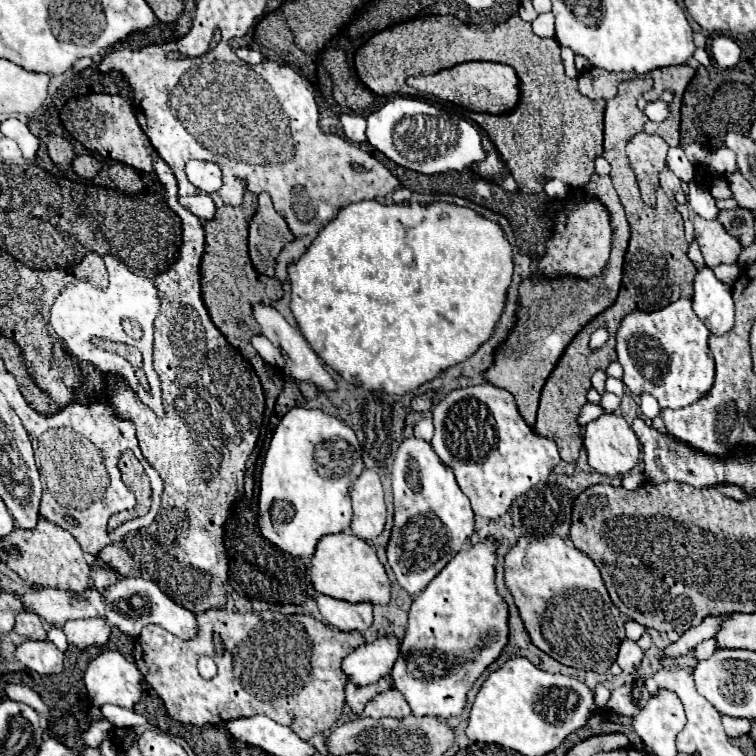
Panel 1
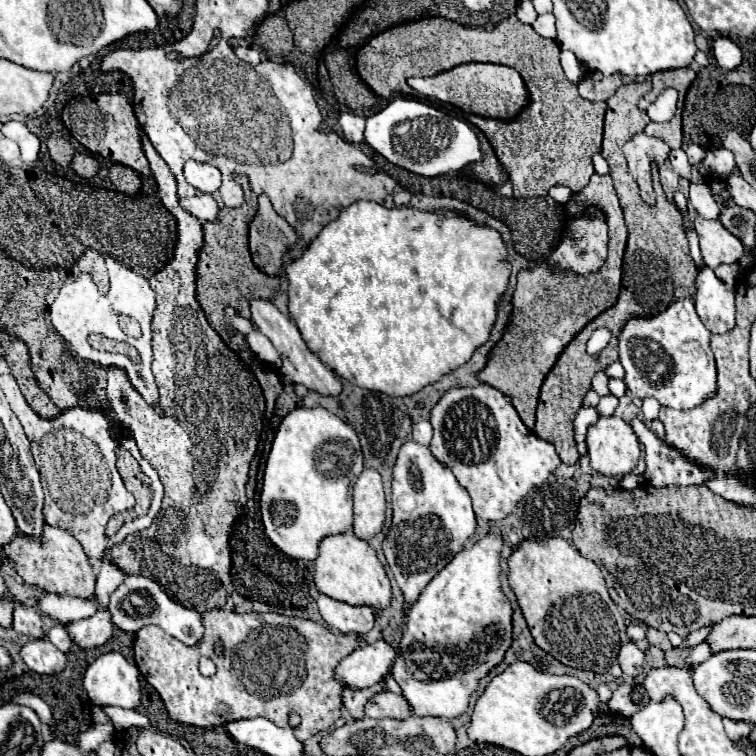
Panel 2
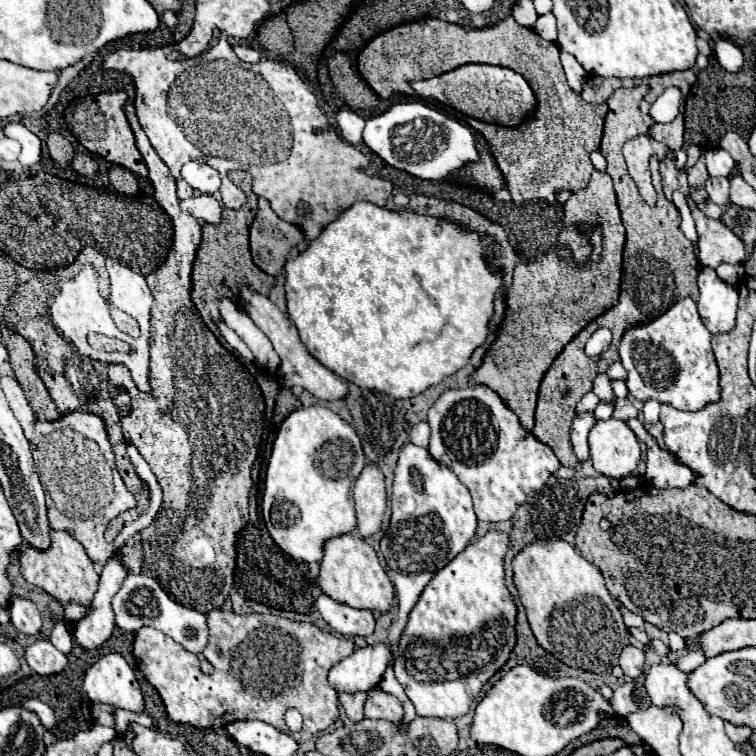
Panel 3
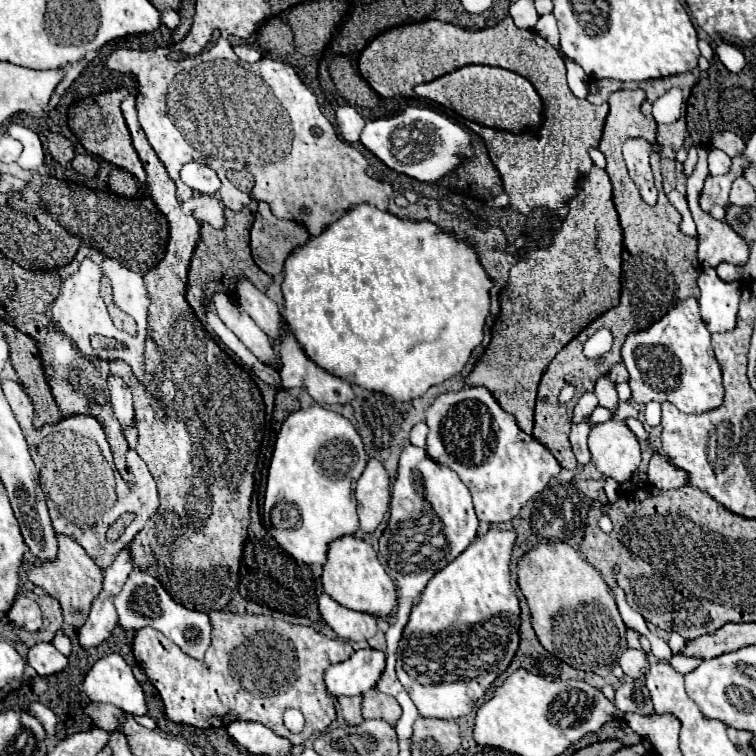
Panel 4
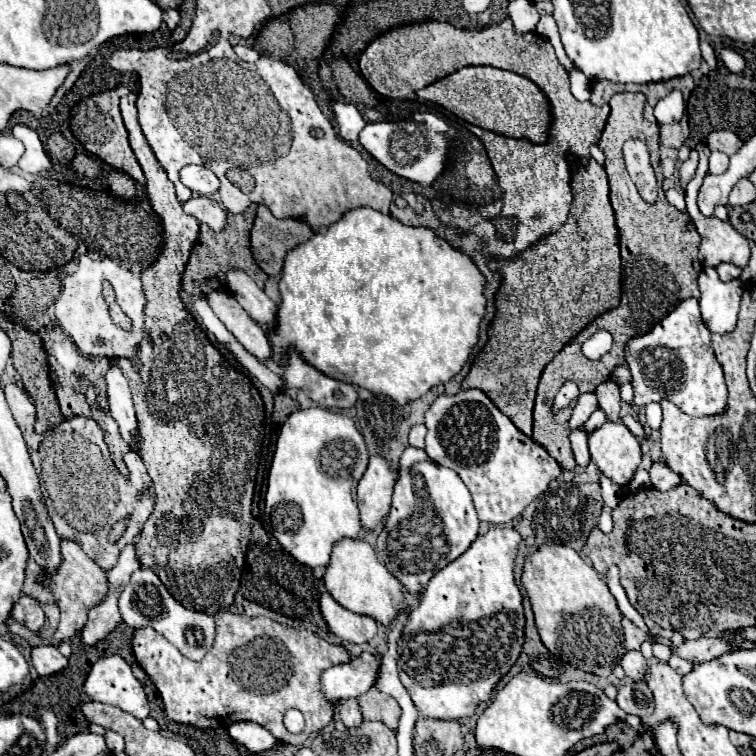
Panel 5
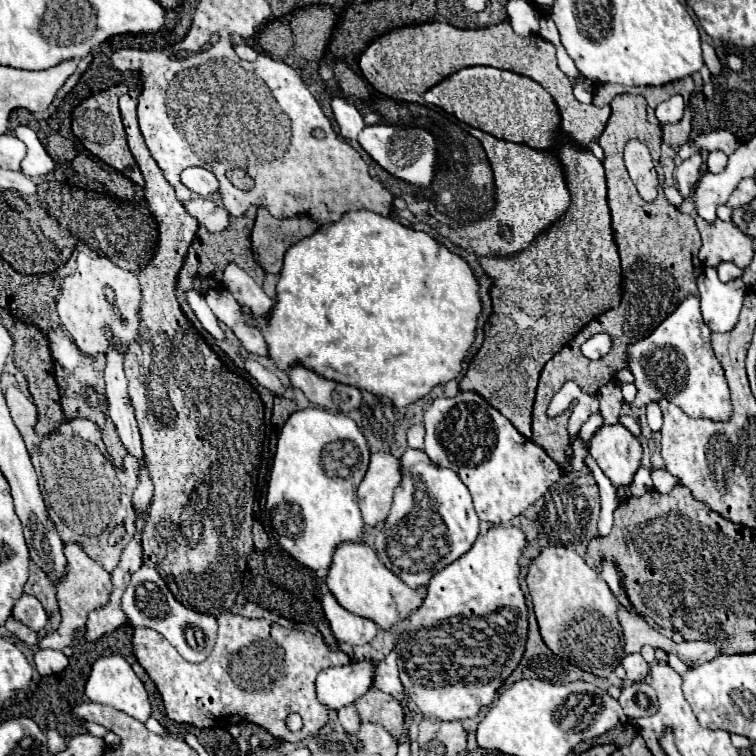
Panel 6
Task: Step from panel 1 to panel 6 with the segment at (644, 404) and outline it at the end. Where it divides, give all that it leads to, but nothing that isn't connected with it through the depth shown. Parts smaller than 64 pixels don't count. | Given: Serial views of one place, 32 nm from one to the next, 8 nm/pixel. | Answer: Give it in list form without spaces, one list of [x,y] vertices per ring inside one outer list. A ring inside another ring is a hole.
[[[650,402],[646,406],[646,420],[648,420],[648,426],[652,432],[658,432],[662,428],[662,412],[656,402]]]

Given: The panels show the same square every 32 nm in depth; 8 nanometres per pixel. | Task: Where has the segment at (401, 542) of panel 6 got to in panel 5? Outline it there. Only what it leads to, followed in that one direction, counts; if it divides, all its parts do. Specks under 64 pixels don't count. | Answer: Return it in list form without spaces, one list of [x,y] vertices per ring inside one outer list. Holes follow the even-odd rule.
[[[408,446],[400,458],[398,474],[400,474],[400,478],[394,488],[392,510],[384,524],[384,534],[378,536],[376,550],[382,558],[382,562],[386,564],[388,572],[392,576],[396,576],[406,586],[406,590],[422,592],[426,588],[428,580],[436,572],[440,572],[444,566],[454,562],[458,556],[462,556],[470,548],[470,544],[476,540],[478,516],[472,506],[472,496],[470,496],[468,488],[464,486],[464,482],[460,480],[460,476],[450,468],[442,468],[442,466],[434,464],[424,450]]]

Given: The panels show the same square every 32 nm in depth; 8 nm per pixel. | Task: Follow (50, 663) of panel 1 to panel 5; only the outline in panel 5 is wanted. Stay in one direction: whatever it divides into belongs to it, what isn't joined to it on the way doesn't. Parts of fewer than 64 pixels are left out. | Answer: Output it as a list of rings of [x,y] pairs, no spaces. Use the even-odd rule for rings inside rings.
[[[38,646],[32,650],[32,666],[40,676],[50,676],[68,666],[68,658],[60,654],[60,650],[52,646]]]

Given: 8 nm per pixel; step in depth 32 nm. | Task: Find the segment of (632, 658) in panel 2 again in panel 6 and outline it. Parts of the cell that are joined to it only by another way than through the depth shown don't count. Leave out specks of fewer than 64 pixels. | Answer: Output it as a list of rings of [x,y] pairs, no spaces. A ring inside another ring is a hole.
[[[628,654],[628,656],[624,656],[622,666],[624,666],[626,676],[628,676],[630,682],[642,682],[642,680],[646,680],[646,676],[650,672],[650,666],[642,658],[642,654]]]

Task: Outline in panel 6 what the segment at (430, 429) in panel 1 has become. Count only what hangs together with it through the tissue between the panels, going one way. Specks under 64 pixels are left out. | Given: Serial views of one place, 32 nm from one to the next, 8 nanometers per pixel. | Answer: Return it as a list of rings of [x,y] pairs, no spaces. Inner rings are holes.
[[[410,426],[408,428],[408,434],[406,434],[406,440],[408,440],[408,448],[418,448],[422,450],[424,448],[424,426]]]

